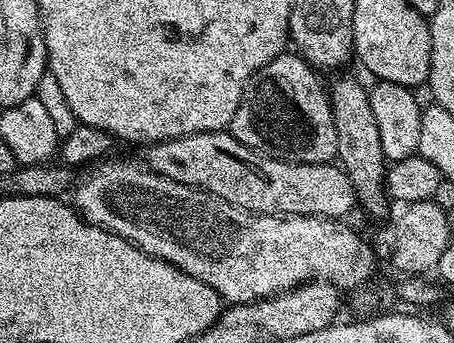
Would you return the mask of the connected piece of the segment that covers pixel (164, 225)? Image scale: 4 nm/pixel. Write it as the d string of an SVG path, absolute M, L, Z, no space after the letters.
M112 158L94 163L86 171L87 175L77 180L72 203L78 214L86 222L136 244L144 254L170 263L196 277L196 281L204 281L204 285L211 287L227 304L271 299L282 291L311 281L332 283L339 289L358 287L368 282L374 271L374 255L369 245L352 228L345 227L345 222L311 215L253 215L251 211L241 211L206 191L158 175L141 162L125 163L122 159Z

